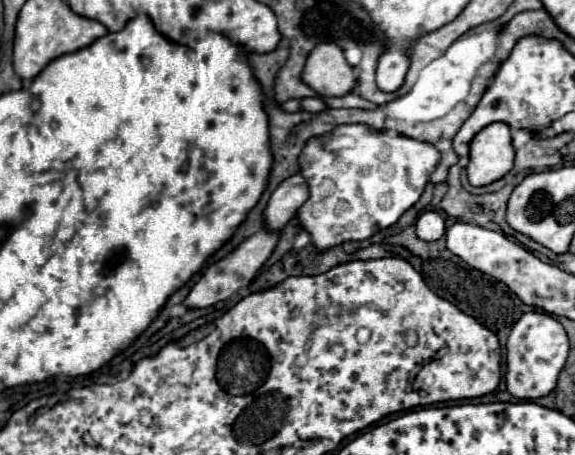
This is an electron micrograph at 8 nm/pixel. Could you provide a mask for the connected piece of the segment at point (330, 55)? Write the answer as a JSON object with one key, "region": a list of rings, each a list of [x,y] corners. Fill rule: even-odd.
{"region":[[[320,43],[306,61],[306,67],[302,71],[302,81],[312,87],[318,95],[322,97],[342,97],[354,89],[358,83],[358,73],[356,69],[344,59],[342,49],[336,43]]]}

